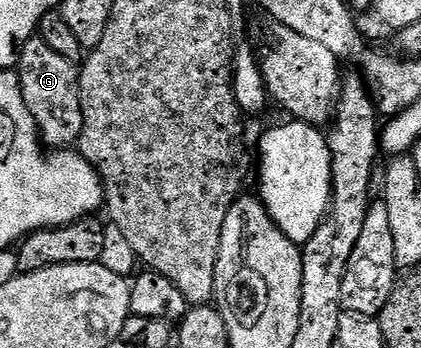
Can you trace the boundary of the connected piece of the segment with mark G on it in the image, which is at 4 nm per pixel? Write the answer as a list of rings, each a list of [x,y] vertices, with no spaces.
[[[37,36],[30,38],[19,48],[17,73],[19,75],[19,91],[25,100],[25,108],[29,108],[40,139],[47,148],[71,148],[81,136],[83,117],[79,103],[79,71],[76,63],[65,60],[65,56],[57,56],[45,40]]]

